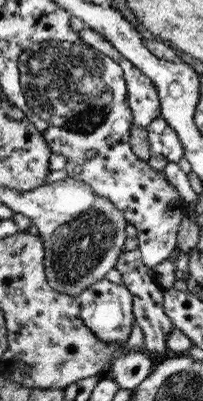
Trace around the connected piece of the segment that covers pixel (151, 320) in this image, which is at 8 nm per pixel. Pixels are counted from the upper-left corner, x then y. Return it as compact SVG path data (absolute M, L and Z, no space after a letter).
M138 248L122 251L116 260L115 266L121 275L121 284L127 287L132 296L132 317L143 333L141 349L149 356L161 360L170 354L166 347L166 334L172 329L172 324L162 311L162 291L153 272L141 260Z

